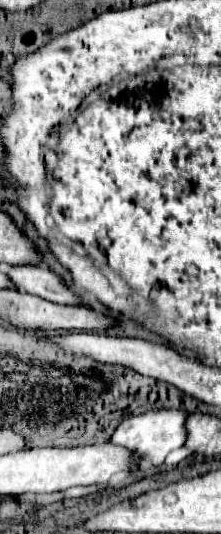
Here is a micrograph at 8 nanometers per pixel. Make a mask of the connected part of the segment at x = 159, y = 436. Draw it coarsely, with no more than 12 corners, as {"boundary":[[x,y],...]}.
{"boundary":[[180,409],[124,419],[110,437],[134,453],[130,473],[184,445]]}

